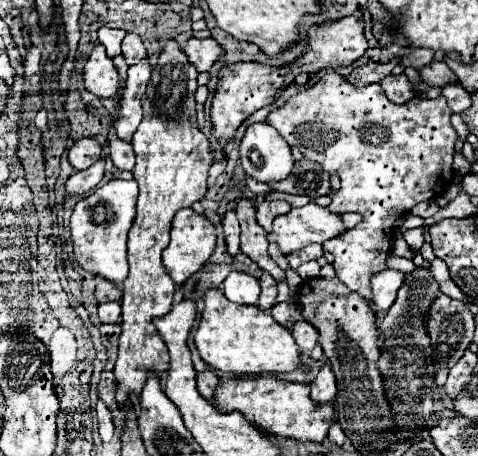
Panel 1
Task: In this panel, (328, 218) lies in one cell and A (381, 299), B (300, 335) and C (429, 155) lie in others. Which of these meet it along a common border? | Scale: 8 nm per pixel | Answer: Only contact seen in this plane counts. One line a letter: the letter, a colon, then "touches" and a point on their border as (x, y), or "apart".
A: apart
B: apart
C: touches (335, 236)

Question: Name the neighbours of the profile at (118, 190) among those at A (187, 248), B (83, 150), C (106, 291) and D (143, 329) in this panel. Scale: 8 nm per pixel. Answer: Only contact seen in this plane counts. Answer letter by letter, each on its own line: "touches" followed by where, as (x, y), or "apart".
A: apart
B: apart
C: touches (111, 282)
D: touches (128, 233)

